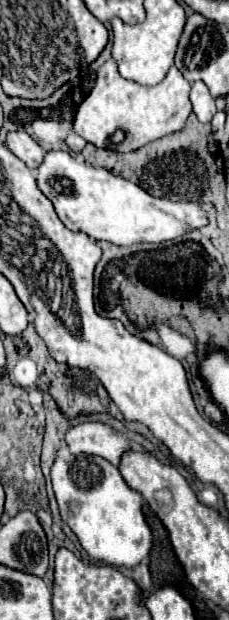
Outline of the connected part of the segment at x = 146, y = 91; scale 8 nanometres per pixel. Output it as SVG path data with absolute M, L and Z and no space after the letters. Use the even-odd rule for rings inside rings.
M108 60L98 72L96 86L78 106L72 128L76 134L80 134L86 142L94 144L96 148L134 152L148 142L154 142L184 128L188 116L192 114L192 104L188 94L190 94L190 82L184 80L184 76L176 66L170 68L168 76L160 84L142 86L138 82L122 78L118 72L118 64L114 60ZM116 130L124 130L126 134L126 140L122 144L110 142Z

